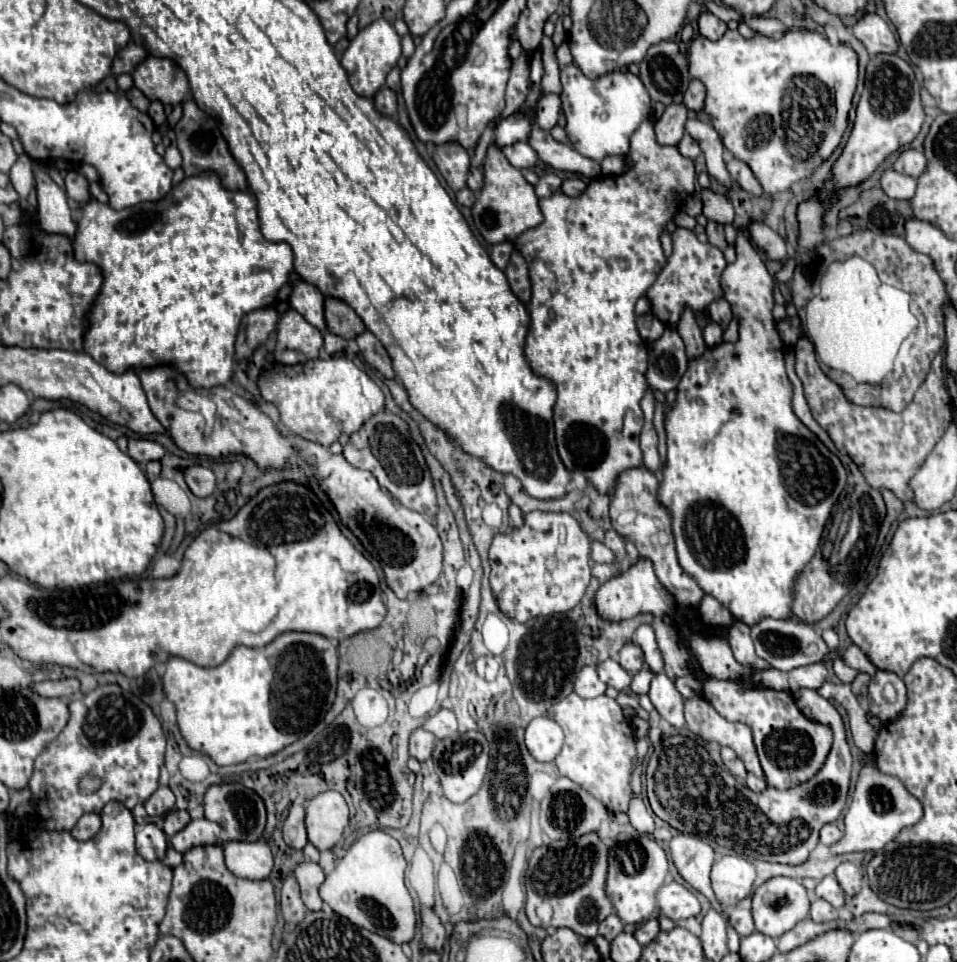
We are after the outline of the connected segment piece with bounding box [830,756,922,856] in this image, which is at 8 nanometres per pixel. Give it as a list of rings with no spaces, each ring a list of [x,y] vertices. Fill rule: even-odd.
[[[864,756],[862,772],[854,790],[852,804],[848,808],[848,820],[844,828],[844,836],[830,846],[832,854],[848,854],[848,852],[868,852],[868,850],[880,850],[888,842],[894,840],[894,836],[910,824],[916,824],[922,818],[922,804],[906,792],[902,782],[894,776],[880,774],[874,766],[872,756]]]

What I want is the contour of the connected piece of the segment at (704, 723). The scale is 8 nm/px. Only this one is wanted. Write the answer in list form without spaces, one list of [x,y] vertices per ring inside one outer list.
[[[702,696],[688,698],[684,712],[686,712],[688,728],[692,728],[694,734],[702,736],[704,740],[730,746],[744,762],[748,772],[764,778],[756,748],[752,742],[752,730],[746,724],[728,722]]]

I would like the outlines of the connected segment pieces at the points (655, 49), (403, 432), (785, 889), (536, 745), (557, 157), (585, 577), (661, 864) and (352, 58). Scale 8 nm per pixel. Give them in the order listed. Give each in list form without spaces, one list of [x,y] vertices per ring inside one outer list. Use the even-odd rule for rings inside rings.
[[[666,40],[652,46],[638,66],[640,80],[652,96],[652,102],[664,106],[682,102],[690,76],[686,56],[678,50],[676,42]]]
[[[378,412],[376,416],[366,420],[358,432],[350,434],[350,442],[344,446],[342,454],[354,468],[372,472],[380,486],[384,486],[406,508],[416,510],[430,520],[436,516],[438,502],[430,470],[420,446],[410,436],[408,424],[400,416],[392,412]]]
[[[772,878],[766,884],[762,884],[752,898],[752,914],[754,914],[754,924],[756,930],[770,936],[770,938],[778,938],[784,932],[792,930],[798,922],[808,918],[808,908],[810,908],[810,900],[806,894],[806,888],[794,880],[794,878]]]
[[[548,716],[534,718],[526,728],[526,748],[538,762],[554,762],[562,748],[562,730]]]
[[[534,126],[528,138],[528,144],[536,150],[538,158],[552,166],[554,170],[564,172],[576,172],[586,178],[598,178],[600,176],[600,162],[594,162],[582,154],[578,154],[570,144],[556,142],[550,132]]]
[[[528,512],[524,524],[506,534],[496,534],[490,546],[490,586],[498,608],[512,620],[524,624],[536,616],[552,616],[570,612],[584,596],[590,582],[590,540],[584,536],[574,516],[564,512]]]
[[[620,834],[616,846],[610,848],[610,868],[606,880],[606,894],[614,904],[616,914],[624,924],[640,924],[650,916],[662,915],[654,898],[668,874],[668,860],[662,846],[642,834]]]
[[[380,18],[356,34],[356,38],[350,42],[346,52],[342,54],[340,62],[342,62],[344,70],[348,72],[352,90],[358,96],[374,96],[380,90],[380,86],[384,86],[386,74],[396,66],[400,54],[402,54],[400,36],[396,34],[396,30],[390,22]]]

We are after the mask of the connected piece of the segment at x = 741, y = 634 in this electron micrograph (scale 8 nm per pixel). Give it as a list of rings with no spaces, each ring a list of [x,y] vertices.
[[[736,620],[726,634],[728,634],[732,652],[734,652],[734,656],[736,656],[738,662],[750,664],[750,666],[754,666],[756,670],[768,668],[768,664],[766,664],[762,658],[758,658],[756,652],[754,652],[754,644],[752,644],[752,638],[750,638],[750,626],[746,626],[744,622]]]

